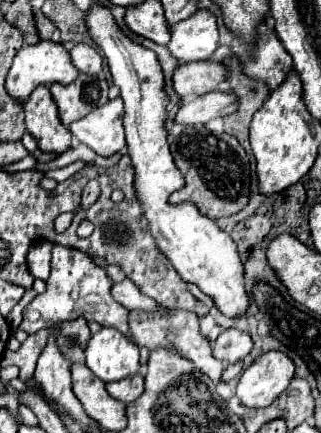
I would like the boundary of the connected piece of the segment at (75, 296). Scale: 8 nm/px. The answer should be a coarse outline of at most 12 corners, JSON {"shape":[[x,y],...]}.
{"shape":[[53,245],[47,291],[23,311],[35,333],[83,315],[127,335],[127,309],[87,253]]}

